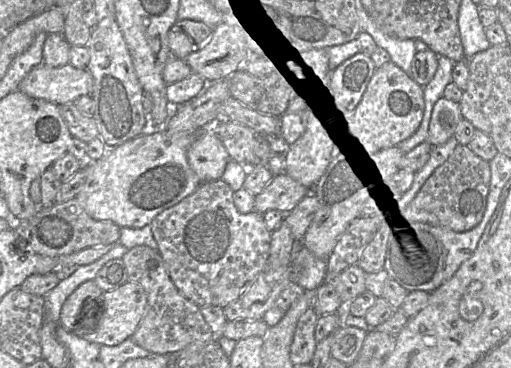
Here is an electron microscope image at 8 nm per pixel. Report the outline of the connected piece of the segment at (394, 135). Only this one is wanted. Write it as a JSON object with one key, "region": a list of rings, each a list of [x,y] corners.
{"region":[[[388,61],[375,69],[359,102],[348,112],[342,113],[335,137],[347,146],[396,146],[418,129],[423,113],[423,86],[392,61]]]}

